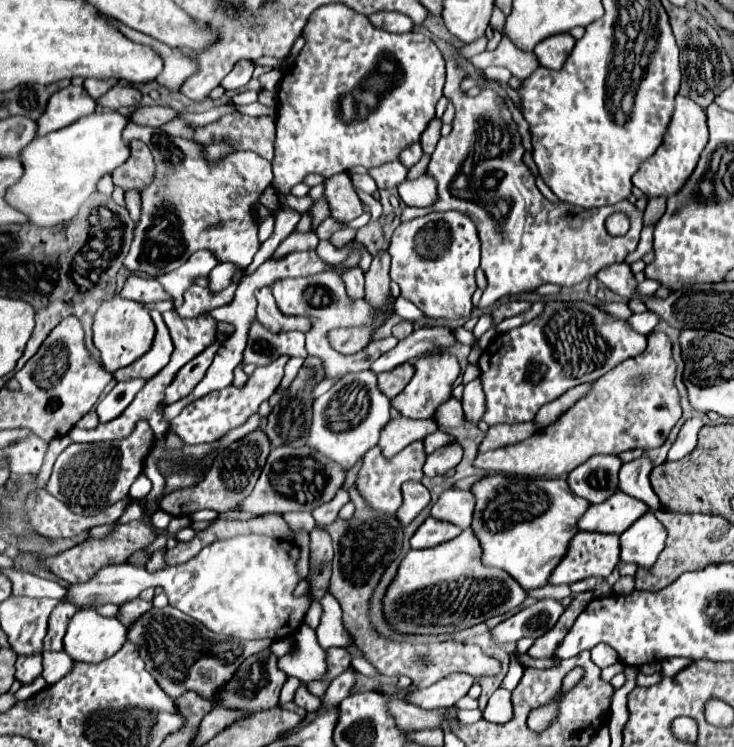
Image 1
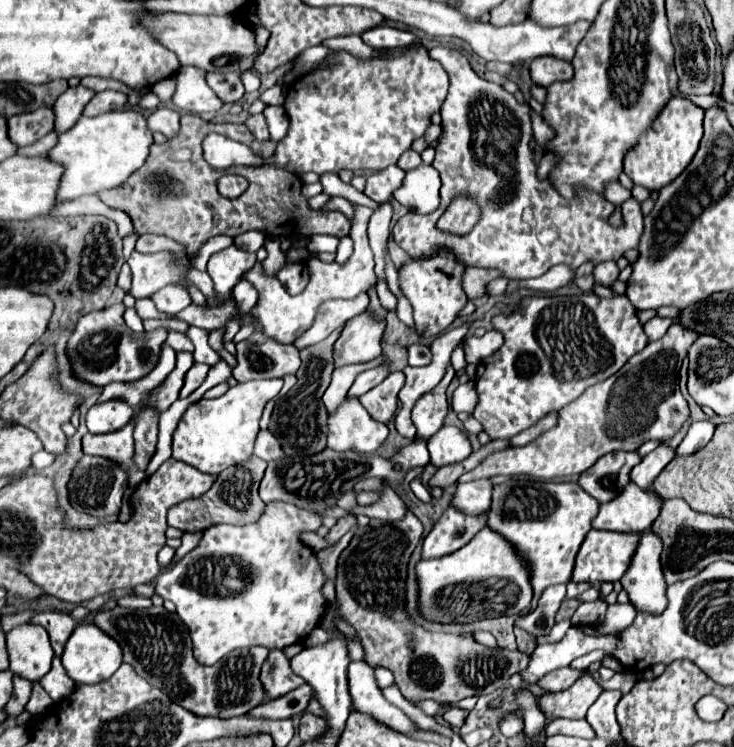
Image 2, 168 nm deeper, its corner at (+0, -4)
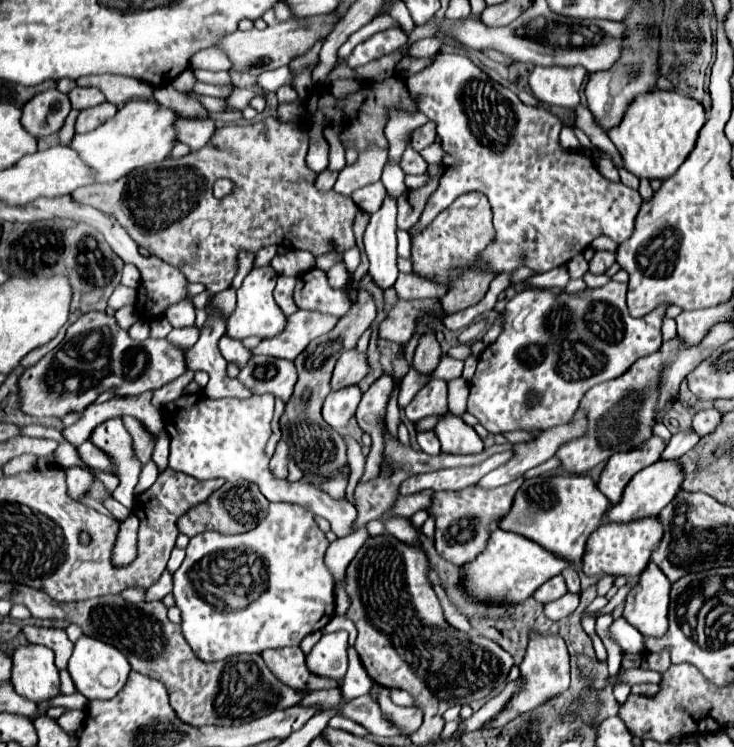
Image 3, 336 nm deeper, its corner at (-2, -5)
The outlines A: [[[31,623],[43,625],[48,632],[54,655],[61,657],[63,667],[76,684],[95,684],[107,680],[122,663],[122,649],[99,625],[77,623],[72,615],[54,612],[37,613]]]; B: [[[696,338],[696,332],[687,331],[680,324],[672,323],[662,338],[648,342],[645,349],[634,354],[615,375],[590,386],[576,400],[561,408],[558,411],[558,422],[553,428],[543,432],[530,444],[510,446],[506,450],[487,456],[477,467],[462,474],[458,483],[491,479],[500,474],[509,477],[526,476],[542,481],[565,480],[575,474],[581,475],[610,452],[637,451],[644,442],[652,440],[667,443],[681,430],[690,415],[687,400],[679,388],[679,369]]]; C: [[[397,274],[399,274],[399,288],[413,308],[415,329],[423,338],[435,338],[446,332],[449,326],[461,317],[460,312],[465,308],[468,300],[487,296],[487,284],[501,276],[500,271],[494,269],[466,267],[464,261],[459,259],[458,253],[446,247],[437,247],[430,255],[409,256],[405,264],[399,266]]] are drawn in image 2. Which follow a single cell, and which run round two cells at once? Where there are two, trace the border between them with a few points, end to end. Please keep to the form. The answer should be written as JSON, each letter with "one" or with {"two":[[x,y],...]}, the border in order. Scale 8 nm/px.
{"A":{"two":[[78,623],[64,643],[60,656]]},"B":"one","C":{"two":[[466,267],[462,275],[462,289],[468,299]]}}

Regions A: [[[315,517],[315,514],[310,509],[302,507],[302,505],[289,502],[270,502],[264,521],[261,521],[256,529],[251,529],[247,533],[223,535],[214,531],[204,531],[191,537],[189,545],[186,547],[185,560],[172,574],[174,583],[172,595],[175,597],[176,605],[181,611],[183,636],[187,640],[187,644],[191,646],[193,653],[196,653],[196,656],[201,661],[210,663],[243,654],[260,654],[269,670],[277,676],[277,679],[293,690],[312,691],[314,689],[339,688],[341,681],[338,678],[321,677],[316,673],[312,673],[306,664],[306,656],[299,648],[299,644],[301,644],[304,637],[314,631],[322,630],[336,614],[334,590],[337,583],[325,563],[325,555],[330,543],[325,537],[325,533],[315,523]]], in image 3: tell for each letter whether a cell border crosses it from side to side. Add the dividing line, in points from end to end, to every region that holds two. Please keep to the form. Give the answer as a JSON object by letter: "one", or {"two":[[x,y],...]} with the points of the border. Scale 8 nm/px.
{"A":{"two":[[298,647],[268,648],[260,654]]}}

